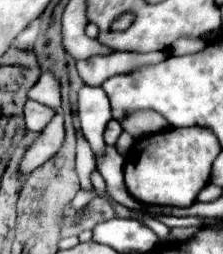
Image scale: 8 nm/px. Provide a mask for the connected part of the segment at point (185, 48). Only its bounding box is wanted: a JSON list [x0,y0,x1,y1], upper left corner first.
[171,37,205,55]

